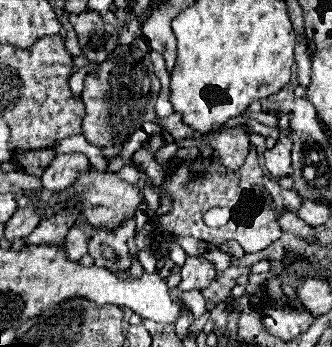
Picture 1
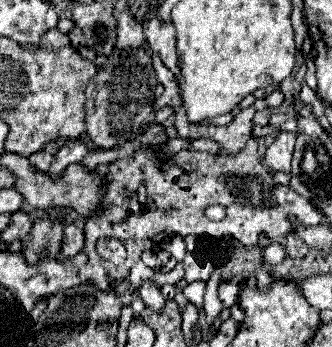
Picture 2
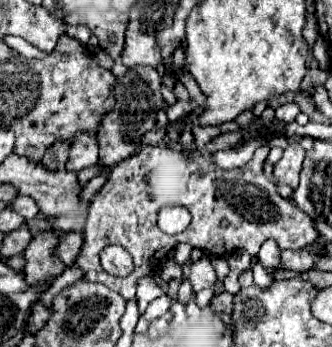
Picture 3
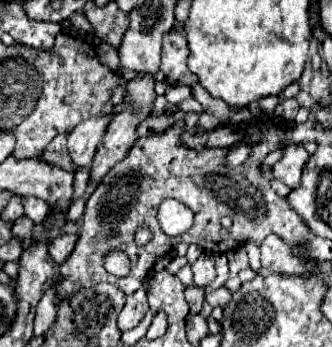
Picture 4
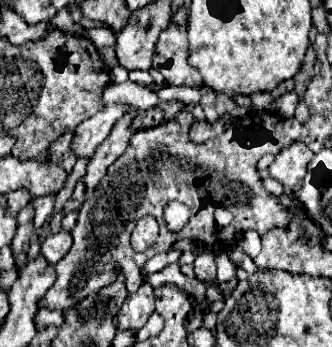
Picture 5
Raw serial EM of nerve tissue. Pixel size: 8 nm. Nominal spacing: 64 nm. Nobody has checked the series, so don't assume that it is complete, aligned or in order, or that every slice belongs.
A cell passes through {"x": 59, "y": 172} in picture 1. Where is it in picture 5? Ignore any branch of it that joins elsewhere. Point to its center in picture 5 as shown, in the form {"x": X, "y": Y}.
{"x": 89, "y": 135}

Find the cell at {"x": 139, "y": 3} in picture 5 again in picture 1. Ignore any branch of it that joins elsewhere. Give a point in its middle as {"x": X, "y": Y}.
{"x": 100, "y": 1}

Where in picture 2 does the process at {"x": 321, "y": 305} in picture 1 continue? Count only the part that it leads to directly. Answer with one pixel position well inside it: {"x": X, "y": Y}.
{"x": 328, "y": 292}

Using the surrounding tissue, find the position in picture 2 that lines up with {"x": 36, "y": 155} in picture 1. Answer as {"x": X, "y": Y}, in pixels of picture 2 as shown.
{"x": 35, "y": 151}

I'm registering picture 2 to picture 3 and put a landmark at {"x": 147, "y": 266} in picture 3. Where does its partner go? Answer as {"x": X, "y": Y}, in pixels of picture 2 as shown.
{"x": 142, "y": 256}

